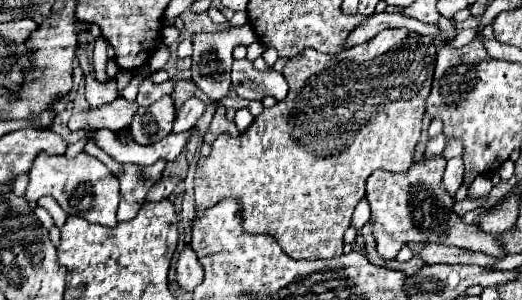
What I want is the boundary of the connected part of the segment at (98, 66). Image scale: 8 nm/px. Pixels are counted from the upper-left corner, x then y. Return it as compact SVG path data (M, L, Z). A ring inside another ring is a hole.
M101 36L101 38L97 38L95 50L93 50L93 66L95 66L95 74L97 74L97 80L99 80L99 82L115 80L115 78L109 78L107 72L105 72L107 60L109 60L109 58L107 58L107 40Z

